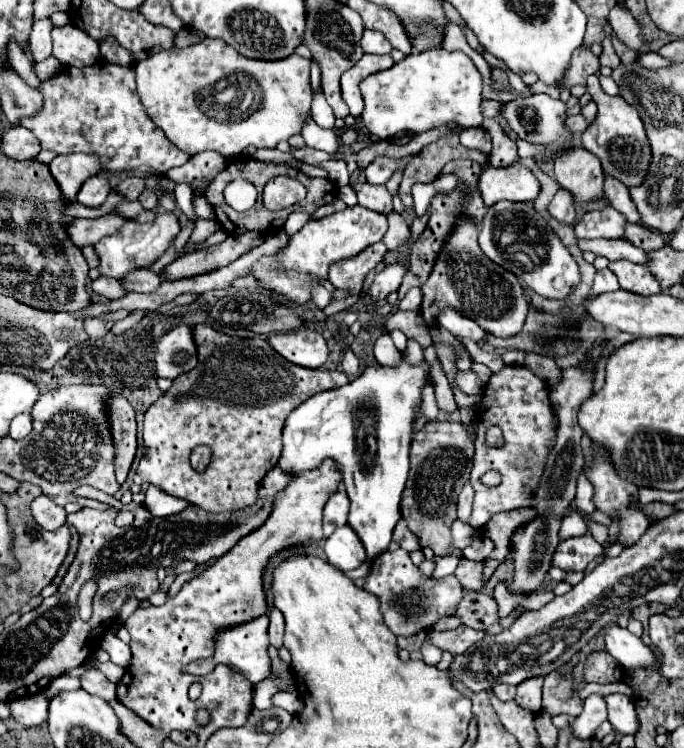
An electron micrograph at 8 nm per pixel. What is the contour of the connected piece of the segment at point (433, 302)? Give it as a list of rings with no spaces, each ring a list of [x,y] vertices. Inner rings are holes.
[[[462,221],[448,243],[444,245],[434,271],[430,279],[422,285],[424,301],[422,301],[422,317],[426,323],[438,321],[438,313],[444,307],[452,307],[466,317],[472,317],[472,321],[480,323],[482,329],[488,329],[488,333],[496,337],[510,337],[516,335],[526,319],[528,313],[528,301],[524,297],[524,289],[520,281],[502,269],[500,265],[492,263],[482,249],[478,247],[478,233],[480,227],[474,221]]]

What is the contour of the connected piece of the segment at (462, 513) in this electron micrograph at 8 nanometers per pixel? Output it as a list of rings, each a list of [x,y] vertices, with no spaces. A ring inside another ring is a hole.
[[[466,483],[458,495],[458,519],[462,523],[468,523],[468,517],[470,517],[470,511],[472,511],[472,497],[474,497],[474,489],[470,483]]]

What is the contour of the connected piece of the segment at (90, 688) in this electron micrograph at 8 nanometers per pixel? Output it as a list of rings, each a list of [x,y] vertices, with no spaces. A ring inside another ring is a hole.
[[[80,675],[80,687],[92,695],[98,695],[106,701],[116,699],[116,685],[110,683],[104,675]]]

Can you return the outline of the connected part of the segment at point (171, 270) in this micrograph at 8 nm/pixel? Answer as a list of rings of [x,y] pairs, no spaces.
[[[246,231],[242,235],[228,237],[220,245],[192,251],[192,253],[178,257],[170,265],[166,265],[166,269],[160,273],[160,277],[168,279],[168,281],[176,281],[176,279],[184,279],[184,277],[196,277],[202,273],[210,273],[214,269],[230,265],[232,261],[236,261],[238,257],[242,257],[244,253],[248,253],[250,249],[254,249],[262,243],[264,243],[262,233]]]

